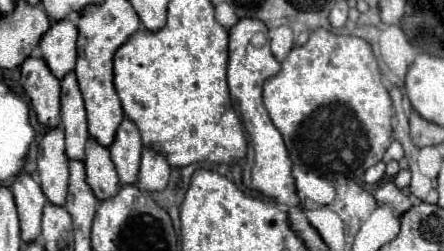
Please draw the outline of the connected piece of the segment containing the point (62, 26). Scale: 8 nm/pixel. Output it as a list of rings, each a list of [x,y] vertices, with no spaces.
[[[68,18],[52,22],[50,30],[42,36],[40,52],[56,78],[62,78],[66,72],[74,70],[76,38],[78,30]]]

